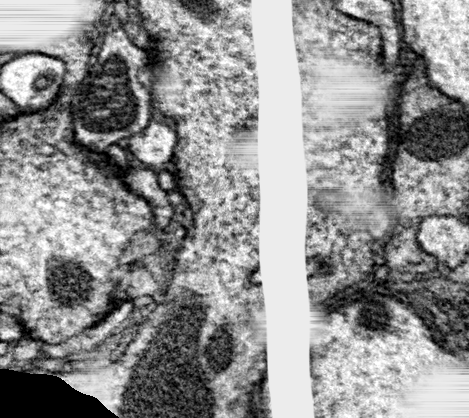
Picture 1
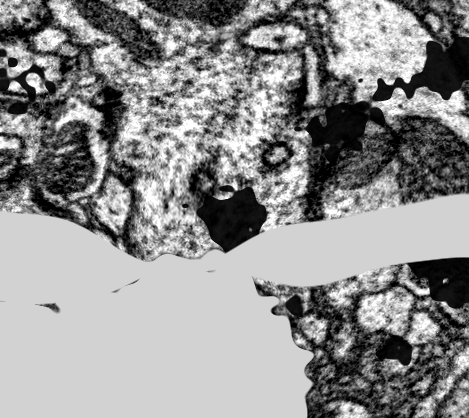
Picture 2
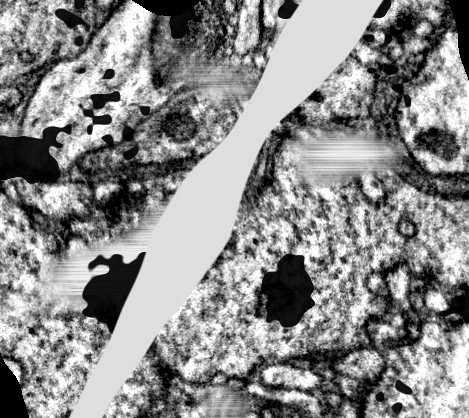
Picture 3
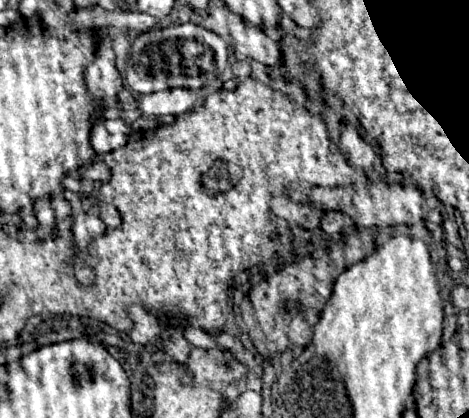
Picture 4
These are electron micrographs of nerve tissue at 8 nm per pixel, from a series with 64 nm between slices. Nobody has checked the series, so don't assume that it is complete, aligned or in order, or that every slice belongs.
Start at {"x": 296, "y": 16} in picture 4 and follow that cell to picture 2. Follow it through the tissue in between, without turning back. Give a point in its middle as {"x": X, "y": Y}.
{"x": 46, "y": 41}

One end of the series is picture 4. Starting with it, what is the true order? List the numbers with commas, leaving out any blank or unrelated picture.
4, 3, 2, 1

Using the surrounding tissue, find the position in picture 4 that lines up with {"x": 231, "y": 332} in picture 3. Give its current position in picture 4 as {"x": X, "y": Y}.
{"x": 237, "y": 134}

